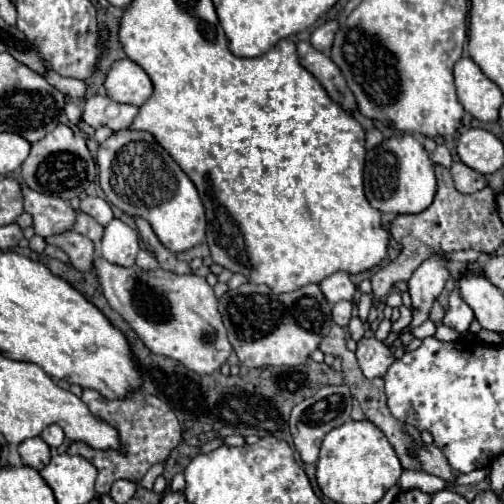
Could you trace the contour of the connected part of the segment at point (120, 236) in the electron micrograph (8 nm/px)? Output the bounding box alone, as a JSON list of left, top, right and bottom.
[101,218,139,266]

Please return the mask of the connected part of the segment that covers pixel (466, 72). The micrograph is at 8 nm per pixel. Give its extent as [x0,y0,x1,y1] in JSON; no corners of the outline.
[453,58,503,122]

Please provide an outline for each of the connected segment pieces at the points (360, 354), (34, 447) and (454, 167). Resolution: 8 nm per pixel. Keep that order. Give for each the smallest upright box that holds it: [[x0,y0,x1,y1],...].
[[355,338,395,380],[19,436,49,470],[451,160,487,194]]

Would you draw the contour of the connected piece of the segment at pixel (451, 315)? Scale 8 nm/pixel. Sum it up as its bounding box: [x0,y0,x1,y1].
[443,288,473,332]

